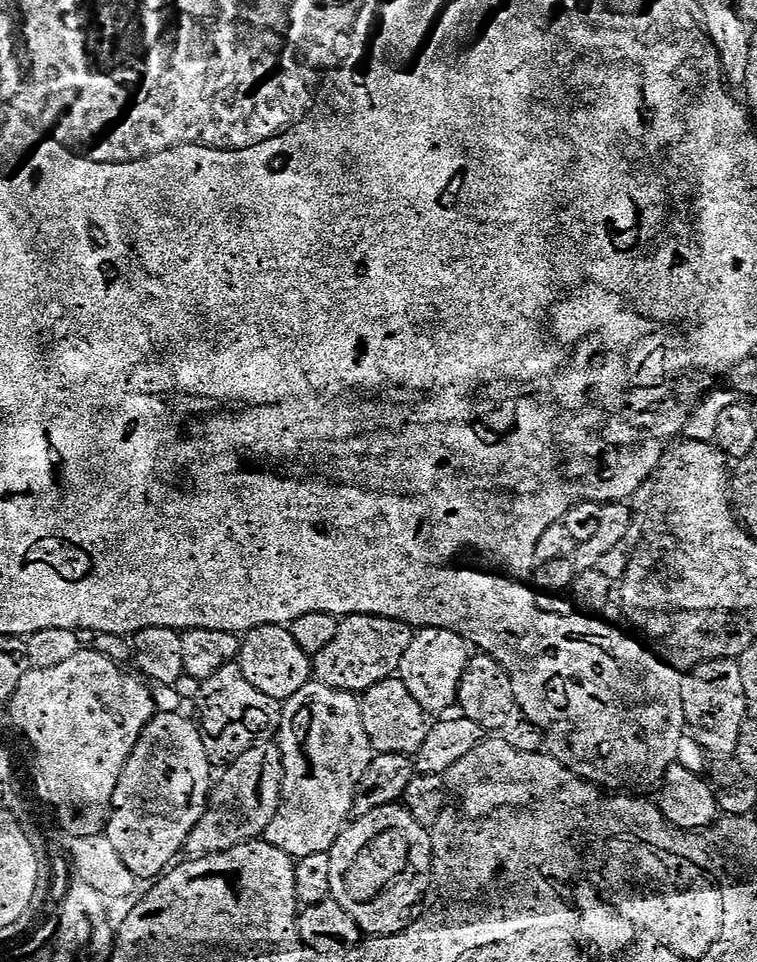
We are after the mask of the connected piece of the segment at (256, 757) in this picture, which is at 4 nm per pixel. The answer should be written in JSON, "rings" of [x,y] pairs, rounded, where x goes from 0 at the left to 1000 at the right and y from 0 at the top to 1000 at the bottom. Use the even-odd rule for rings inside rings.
{"rings":[[[336,775],[324,781],[316,790],[303,789],[301,798],[296,798],[279,808],[275,817],[275,823],[271,827],[271,838],[260,846],[255,857],[255,864],[272,865],[273,880],[296,880],[312,873],[318,873],[325,869],[334,869],[342,866],[343,862],[361,846],[366,843],[365,831],[371,831],[373,819],[370,823],[370,786],[354,775]]]}

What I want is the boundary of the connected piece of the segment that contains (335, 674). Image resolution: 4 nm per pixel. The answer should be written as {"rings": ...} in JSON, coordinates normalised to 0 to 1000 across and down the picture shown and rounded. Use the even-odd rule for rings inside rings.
{"rings":[[[456,636],[444,646],[441,659],[421,676],[411,679],[410,694],[424,711],[478,717],[489,709],[522,695],[536,669],[542,650],[523,640],[503,636]]]}

